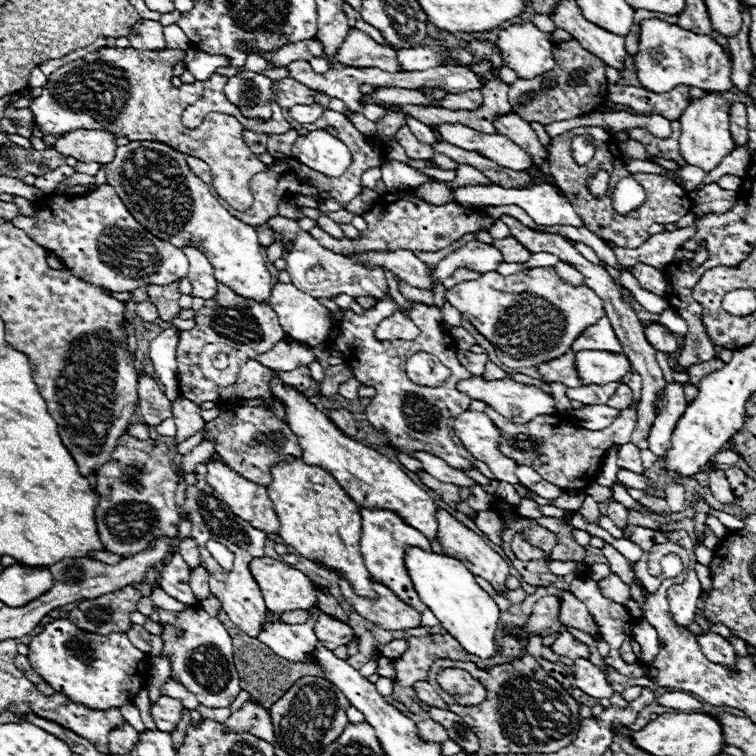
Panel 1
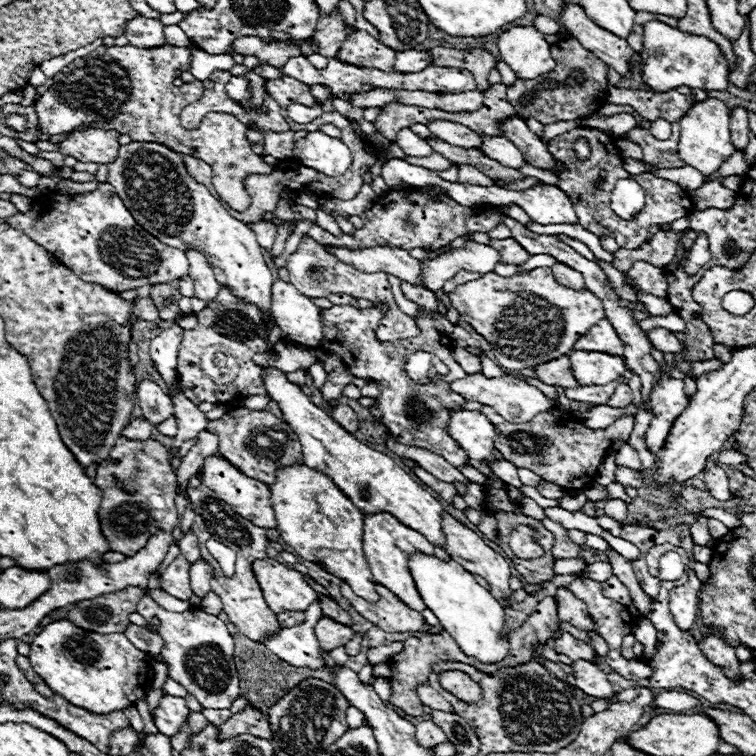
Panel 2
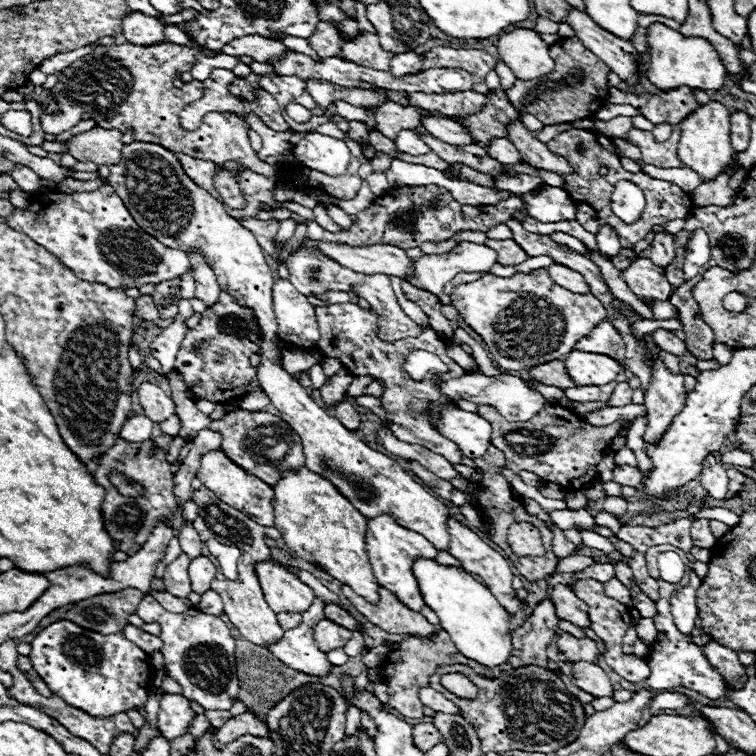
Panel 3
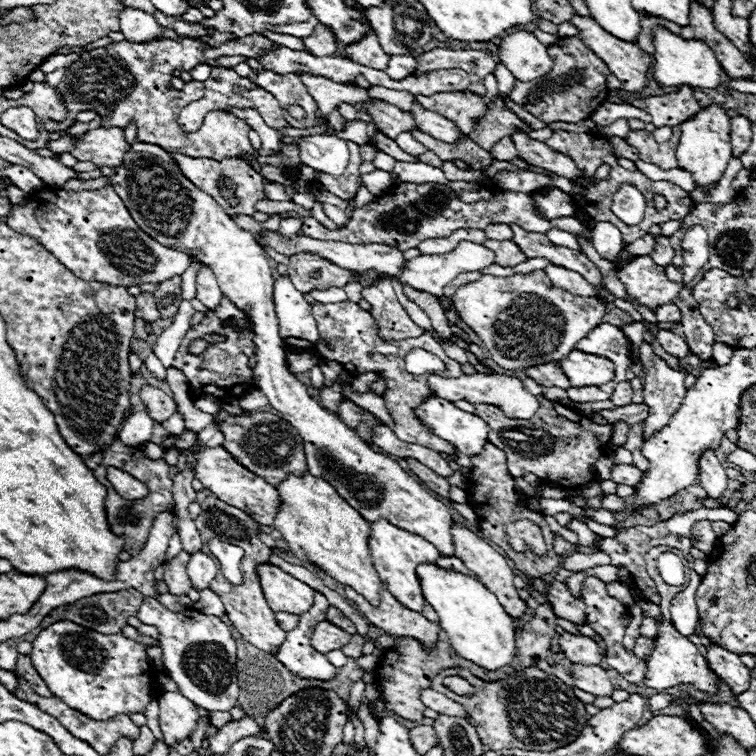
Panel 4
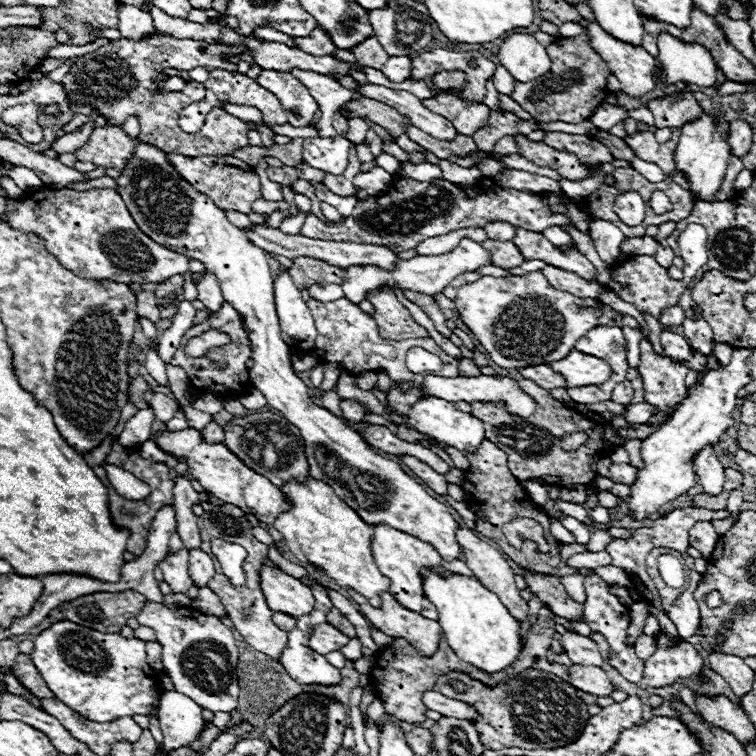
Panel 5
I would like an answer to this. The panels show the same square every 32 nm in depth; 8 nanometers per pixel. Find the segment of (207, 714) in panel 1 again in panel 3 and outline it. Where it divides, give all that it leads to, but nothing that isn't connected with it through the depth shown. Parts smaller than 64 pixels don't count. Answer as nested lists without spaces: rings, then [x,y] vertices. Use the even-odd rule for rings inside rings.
[[[206,710],[206,718],[210,720],[210,724],[214,728],[220,728],[220,724],[224,724],[226,720],[230,720],[230,712],[228,710]]]

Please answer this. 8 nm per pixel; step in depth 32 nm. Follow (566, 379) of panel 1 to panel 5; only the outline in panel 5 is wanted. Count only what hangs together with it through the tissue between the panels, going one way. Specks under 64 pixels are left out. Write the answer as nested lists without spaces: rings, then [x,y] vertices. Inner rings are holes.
[[[540,364],[540,366],[526,366],[520,368],[522,378],[532,380],[536,386],[552,390],[552,388],[564,388],[564,378],[560,374],[556,374],[548,364]]]

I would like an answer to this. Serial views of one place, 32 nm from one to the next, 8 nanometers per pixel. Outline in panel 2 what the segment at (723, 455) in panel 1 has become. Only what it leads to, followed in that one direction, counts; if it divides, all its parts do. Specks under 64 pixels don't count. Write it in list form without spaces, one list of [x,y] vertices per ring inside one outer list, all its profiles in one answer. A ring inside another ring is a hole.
[[[724,450],[724,452],[718,454],[718,462],[732,464],[732,466],[736,466],[736,464],[748,464],[748,456],[742,454],[742,452],[738,452],[738,450]]]

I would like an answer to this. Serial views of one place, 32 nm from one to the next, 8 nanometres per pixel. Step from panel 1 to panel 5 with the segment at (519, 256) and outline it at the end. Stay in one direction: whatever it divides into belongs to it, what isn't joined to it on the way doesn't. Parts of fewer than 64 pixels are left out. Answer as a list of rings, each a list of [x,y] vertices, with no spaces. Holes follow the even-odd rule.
[[[484,240],[482,246],[488,248],[488,252],[492,252],[492,264],[494,266],[500,266],[504,270],[516,268],[516,266],[520,266],[524,262],[524,256],[520,254],[520,250],[512,242]]]

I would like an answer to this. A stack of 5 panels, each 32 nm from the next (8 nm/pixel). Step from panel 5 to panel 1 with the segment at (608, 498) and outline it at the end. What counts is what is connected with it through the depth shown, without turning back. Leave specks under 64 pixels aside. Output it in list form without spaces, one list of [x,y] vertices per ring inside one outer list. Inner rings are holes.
[[[610,500],[606,504],[606,512],[604,512],[608,518],[612,518],[616,522],[616,526],[620,526],[622,530],[628,526],[628,508],[616,500]]]

